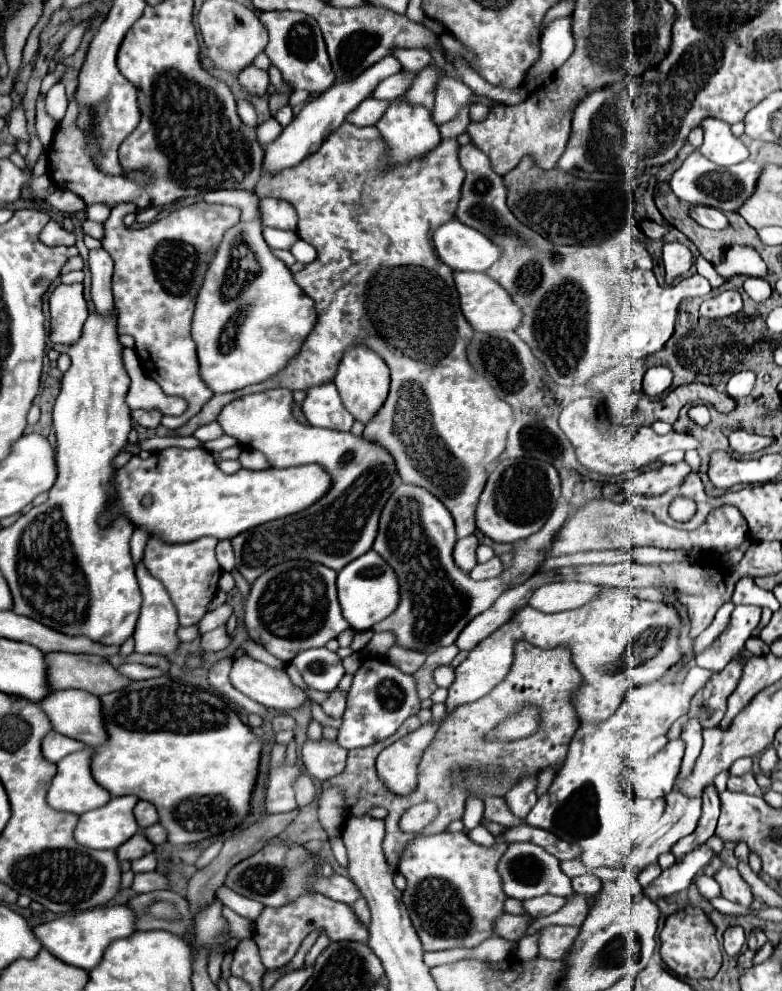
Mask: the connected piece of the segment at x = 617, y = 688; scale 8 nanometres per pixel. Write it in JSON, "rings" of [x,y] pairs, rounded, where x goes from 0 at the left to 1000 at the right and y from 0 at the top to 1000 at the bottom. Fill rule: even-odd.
{"rings":[[[770,593],[767,603],[744,614],[716,620],[680,618],[680,614],[673,612],[629,642],[619,644],[583,674],[583,686],[573,694],[570,716],[578,718],[583,712],[606,708],[634,694],[634,690],[650,680],[650,672],[655,672],[657,648],[673,646],[688,654],[724,650],[731,656],[731,666],[747,684],[734,702],[742,729],[765,731],[788,718],[803,694],[841,688],[872,666],[867,652],[870,636],[872,628],[857,609],[818,605],[808,601],[806,595],[795,593]]]}

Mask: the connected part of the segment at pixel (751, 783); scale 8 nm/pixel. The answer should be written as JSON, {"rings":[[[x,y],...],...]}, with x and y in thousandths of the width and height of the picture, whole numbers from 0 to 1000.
{"rings":[[[951,781],[949,785],[931,785],[931,797],[954,799],[954,801],[974,801],[964,781]]]}

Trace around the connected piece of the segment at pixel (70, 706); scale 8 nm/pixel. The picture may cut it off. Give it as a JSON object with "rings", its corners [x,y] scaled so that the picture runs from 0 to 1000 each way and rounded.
{"rings":[[[74,696],[74,698],[64,698],[49,710],[56,716],[56,720],[61,723],[61,727],[66,729],[66,737],[72,737],[87,745],[102,747],[115,755],[136,749],[136,739],[133,739],[130,720],[128,720],[128,706],[123,702],[118,702],[107,696]]]}

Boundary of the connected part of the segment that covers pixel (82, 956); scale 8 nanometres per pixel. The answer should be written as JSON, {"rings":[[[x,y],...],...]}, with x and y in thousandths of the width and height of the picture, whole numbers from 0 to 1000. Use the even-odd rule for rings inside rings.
{"rings":[[[128,914],[97,922],[82,922],[66,930],[51,932],[43,936],[43,942],[51,949],[54,957],[59,957],[66,965],[74,965],[77,971],[105,979],[118,979],[128,971],[136,955],[143,949],[164,947],[171,940],[169,924],[171,920],[164,914]]]}

